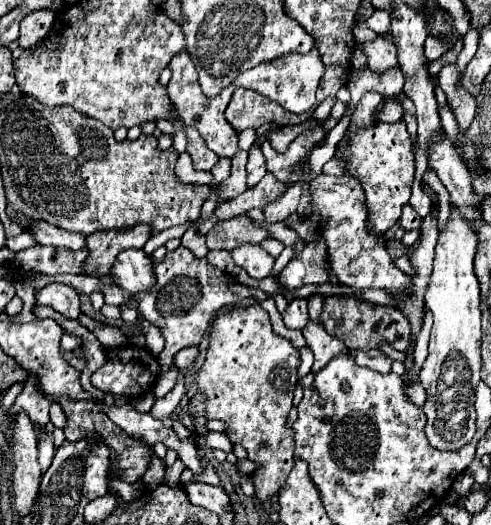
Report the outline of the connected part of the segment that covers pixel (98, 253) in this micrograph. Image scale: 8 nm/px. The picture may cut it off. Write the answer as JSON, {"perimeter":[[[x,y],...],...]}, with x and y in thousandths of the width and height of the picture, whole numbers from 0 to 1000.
{"perimeter":[[[277,425],[261,436],[224,436],[224,440],[200,440],[179,448],[175,470],[183,478],[179,486],[179,516],[212,516],[220,524],[220,509],[228,509],[228,493],[261,470],[289,474],[297,459],[310,451],[310,432]]]}

